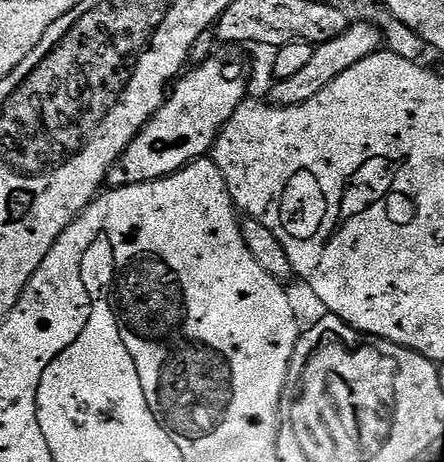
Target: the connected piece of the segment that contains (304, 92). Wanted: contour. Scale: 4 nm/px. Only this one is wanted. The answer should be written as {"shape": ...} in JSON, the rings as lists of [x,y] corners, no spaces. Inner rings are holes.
{"shape":[[[352,22],[345,29],[345,33],[341,33],[341,37],[333,37],[333,41],[318,44],[309,65],[305,65],[305,69],[300,69],[294,77],[275,79],[272,82],[270,106],[292,107],[309,101],[309,97],[317,97],[317,93],[321,93],[325,85],[337,81],[337,77],[341,77],[345,69],[353,69],[357,61],[365,61],[365,57],[377,53],[383,46],[383,35],[373,24]]]}

